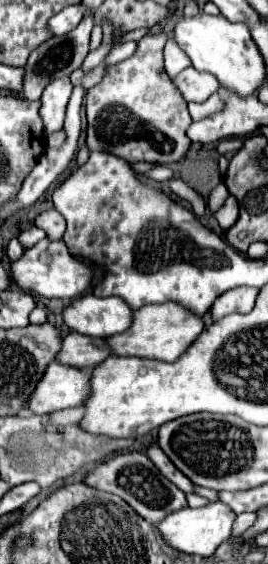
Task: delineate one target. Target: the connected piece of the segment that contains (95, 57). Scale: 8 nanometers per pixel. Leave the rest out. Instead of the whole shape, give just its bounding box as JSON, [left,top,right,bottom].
[81,19,112,69]

